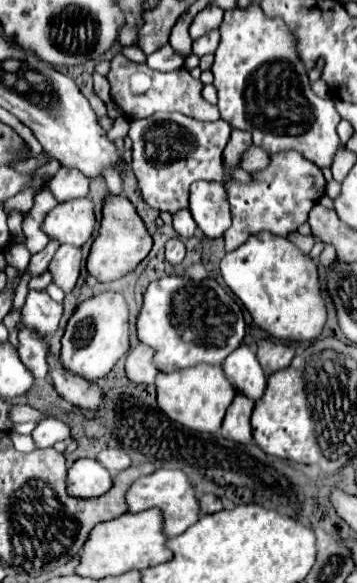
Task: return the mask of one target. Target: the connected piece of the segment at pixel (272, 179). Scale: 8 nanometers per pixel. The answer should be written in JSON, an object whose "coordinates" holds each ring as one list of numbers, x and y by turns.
{"coordinates":[[294,150,274,154,270,158,270,166,266,170,252,174,252,178,254,180,250,184,234,182,228,188,228,202,232,208,232,226,224,232,226,252,236,250,240,244,248,240,248,236,264,230,278,236,288,236,300,224,306,222,308,212,318,202,318,198,324,196,324,188,326,188,322,170]]}

